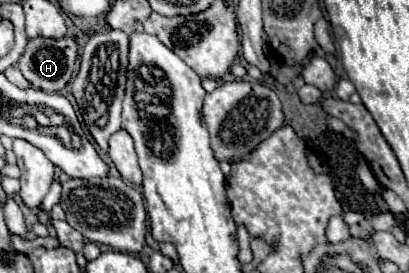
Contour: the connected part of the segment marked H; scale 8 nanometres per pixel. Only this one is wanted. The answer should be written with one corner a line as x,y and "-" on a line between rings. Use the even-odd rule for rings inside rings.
36,37
36,39
28,39
28,45
22,57
18,59
16,67
22,71
22,75
34,89
40,89
46,93
58,93
76,75
76,57
78,57
78,45
72,37
62,37
62,39

